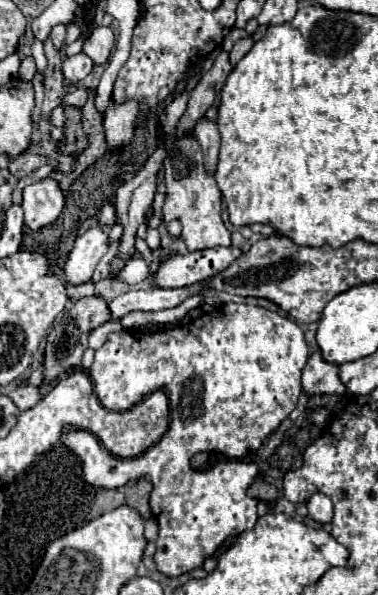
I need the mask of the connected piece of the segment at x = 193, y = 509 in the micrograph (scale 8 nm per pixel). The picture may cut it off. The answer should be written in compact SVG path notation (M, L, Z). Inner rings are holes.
M234 302L222 304L212 312L202 314L202 318L196 318L190 326L186 324L160 332L112 332L104 346L96 350L88 376L94 382L94 392L98 394L102 406L108 410L124 411L142 401L146 395L162 390L168 394L170 402L168 432L160 438L160 442L156 442L136 458L112 456L98 438L86 430L66 432L62 436L62 444L82 460L82 476L94 488L112 490L140 478L146 478L152 484L150 508L160 528L154 562L164 576L176 578L202 568L204 560L212 558L226 538L254 528L258 520L258 500L248 496L246 490L256 482L258 466L254 462L220 462L210 470L190 470L190 458L194 456L194 452L218 452L226 458L244 458L246 454L258 452L262 442L270 434L274 434L296 408L298 396L302 392L300 374L306 360L308 346L296 322L260 306Z

